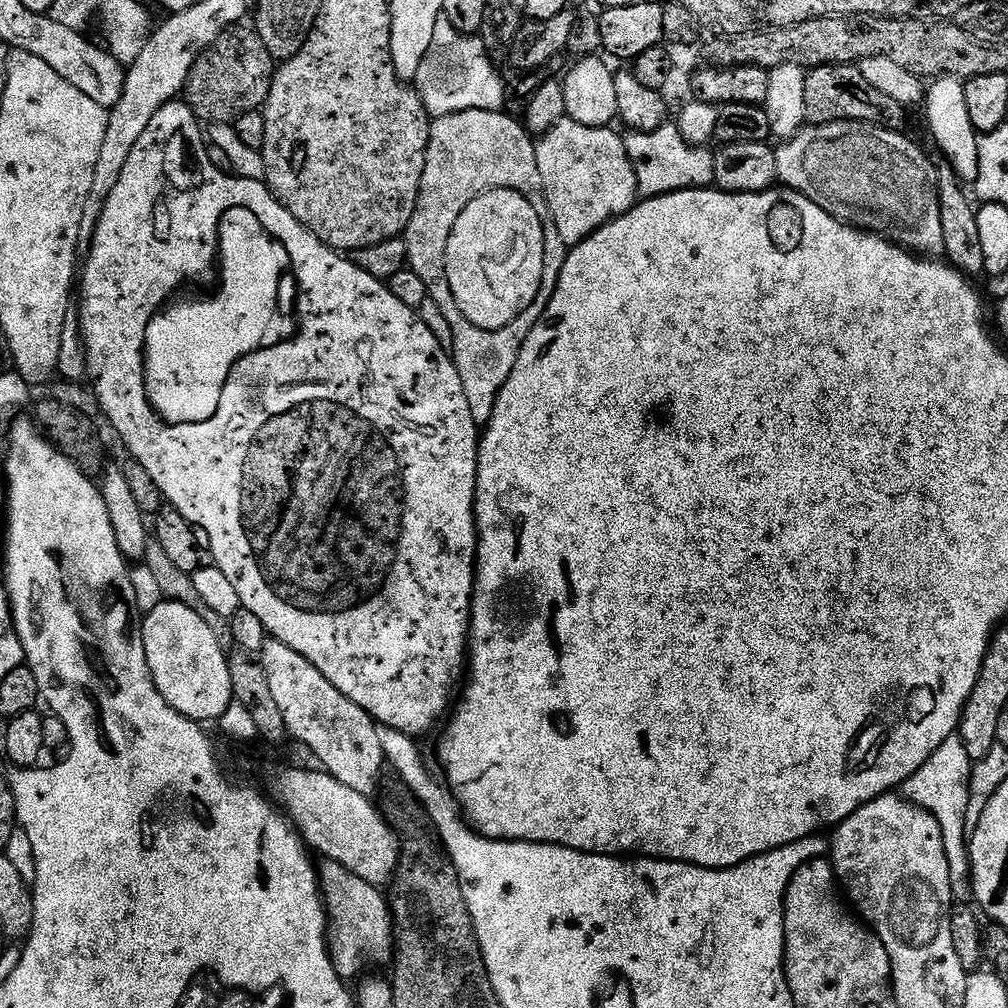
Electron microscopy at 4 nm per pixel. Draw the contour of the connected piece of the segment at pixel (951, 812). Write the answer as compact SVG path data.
M954 734L930 754L930 758L902 786L904 799L924 808L942 826L946 854L950 862L950 878L952 879L952 894L956 904L971 905L972 894L972 857L970 855L970 830L966 826L966 806L970 806L970 778L972 769L966 754L966 746L962 746L959 735Z

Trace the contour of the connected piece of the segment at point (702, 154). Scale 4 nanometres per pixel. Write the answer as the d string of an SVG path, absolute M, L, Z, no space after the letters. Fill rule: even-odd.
M666 122L653 132L629 131L624 145L636 175L636 191L641 197L665 196L687 188L707 188L716 183L716 157L707 147L696 148L682 138L675 123Z

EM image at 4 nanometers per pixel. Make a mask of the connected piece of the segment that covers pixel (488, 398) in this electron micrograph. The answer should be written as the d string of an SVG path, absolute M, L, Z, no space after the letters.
M545 235L544 273L536 301L517 320L496 332L489 333L471 324L468 328L469 333L476 336L455 337L450 355L456 362L458 378L462 378L462 390L466 390L466 402L470 402L470 414L474 414L477 425L487 425L489 418L492 417L498 394L502 386L506 386L506 378L510 378L530 330L534 330L536 323L544 317L550 298L554 298L554 290L558 286L558 278L562 274L562 266L566 262L569 251L569 245L564 244L560 236Z

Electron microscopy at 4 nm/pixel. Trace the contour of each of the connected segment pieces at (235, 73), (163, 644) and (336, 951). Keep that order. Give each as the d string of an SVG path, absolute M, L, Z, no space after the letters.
M229 30L220 35L198 58L198 62L190 70L188 80L184 83L183 99L192 107L197 120L205 125L235 125L236 120L242 118L242 114L261 111L268 100L272 79L278 67L277 61L273 60L270 50L266 50L266 42L262 42L262 38L255 30L240 31Z
M169 600L159 604L155 610L143 617L142 631L146 662L150 666L154 686L158 686L162 698L166 698L166 702L170 702L170 706L186 718L197 722L219 721L220 716L226 714L226 710L234 703L234 697L228 669L229 657L226 655L226 649L218 642L218 638L214 638L214 630L206 626L195 609Z
M321 859L318 875L320 894L328 913L328 953L341 980L352 982L367 964L384 964L387 960L389 963L394 956L394 925L389 897L333 860Z

